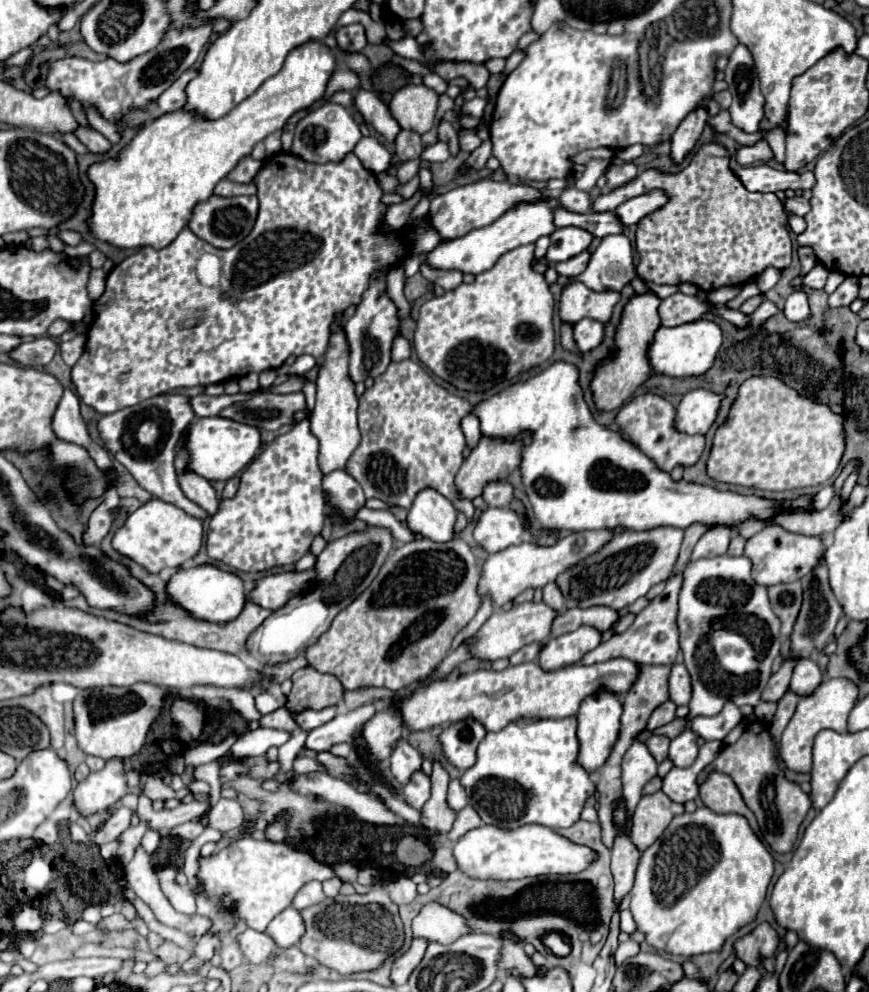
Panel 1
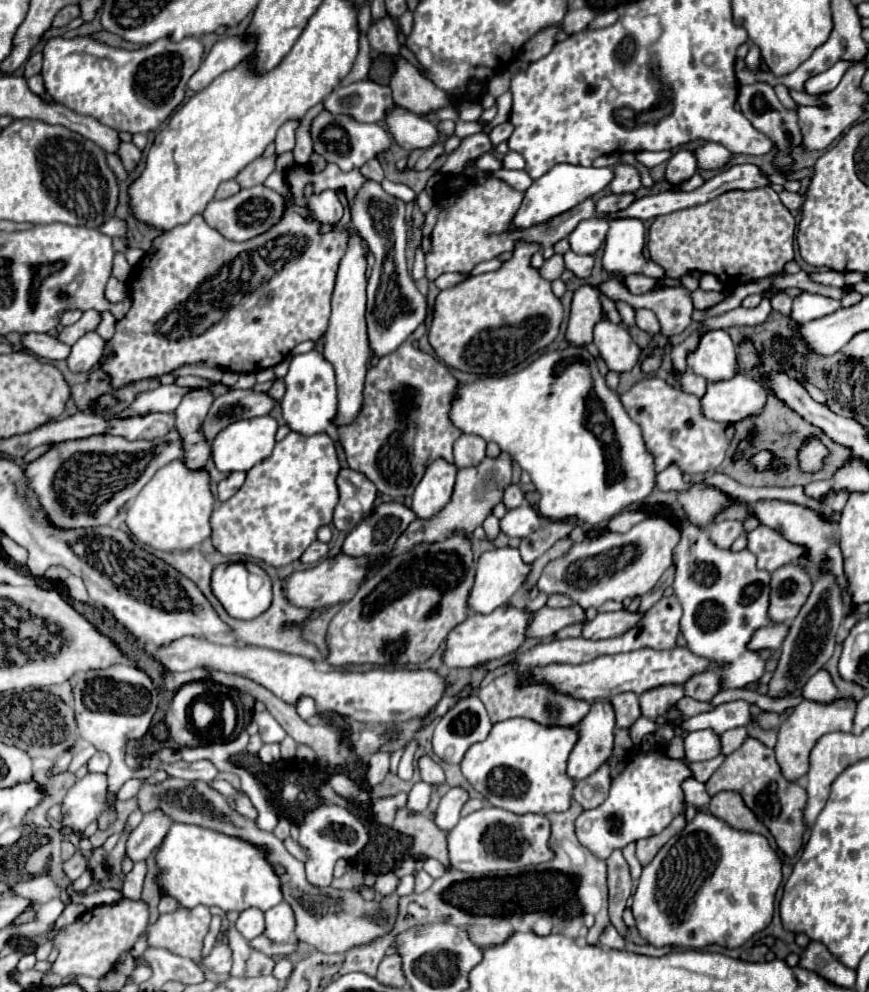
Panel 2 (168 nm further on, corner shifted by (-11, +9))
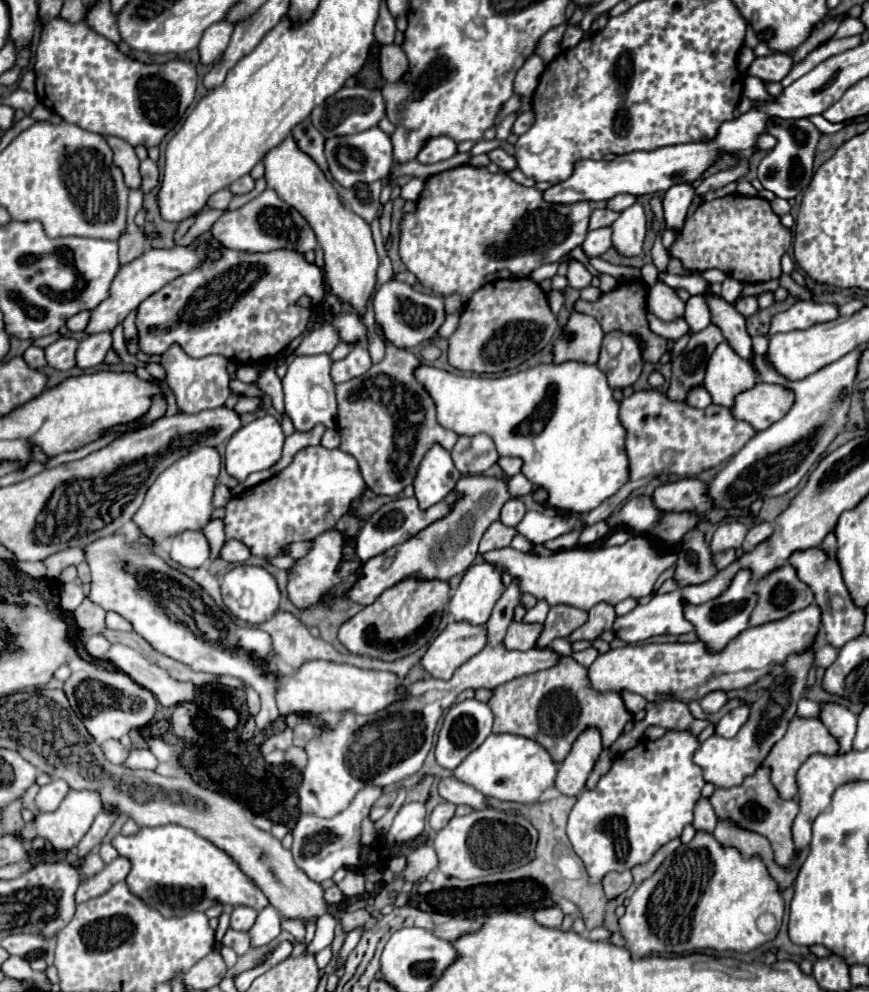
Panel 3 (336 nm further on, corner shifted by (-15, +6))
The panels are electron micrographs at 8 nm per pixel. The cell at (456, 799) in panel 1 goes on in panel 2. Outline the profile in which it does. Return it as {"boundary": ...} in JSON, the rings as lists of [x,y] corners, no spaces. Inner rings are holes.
{"boundary":[[[452,787],[438,803],[438,809],[436,809],[436,817],[434,817],[434,823],[442,829],[442,831],[450,831],[458,819],[460,819],[460,809],[462,805],[468,801],[468,793],[460,787]]]}

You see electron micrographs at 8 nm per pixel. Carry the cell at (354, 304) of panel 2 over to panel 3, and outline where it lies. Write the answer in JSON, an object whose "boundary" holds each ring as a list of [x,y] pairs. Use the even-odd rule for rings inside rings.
{"boundary":[[[288,136],[280,146],[272,148],[264,156],[264,166],[266,166],[264,176],[268,186],[274,188],[280,194],[280,198],[284,198],[284,202],[294,206],[312,226],[318,244],[324,250],[330,294],[334,294],[342,304],[348,304],[350,312],[362,318],[368,300],[374,294],[376,270],[378,270],[378,254],[370,226],[342,202],[336,188],[326,180],[318,164],[308,154],[298,150],[292,136]]]}

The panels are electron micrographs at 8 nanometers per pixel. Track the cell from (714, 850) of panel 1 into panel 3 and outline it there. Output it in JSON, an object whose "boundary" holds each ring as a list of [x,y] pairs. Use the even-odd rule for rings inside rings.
{"boundary":[[[696,832],[692,842],[676,848],[672,858],[666,858],[660,868],[646,878],[636,892],[630,896],[626,914],[620,918],[620,930],[626,938],[626,948],[632,952],[632,958],[642,958],[650,954],[684,954],[694,950],[734,950],[750,952],[760,944],[772,940],[778,930],[772,934],[762,934],[756,926],[760,914],[774,914],[776,922],[782,922],[784,916],[784,898],[778,882],[770,876],[764,860],[760,856],[746,858],[734,846],[720,846],[720,842],[710,832]]]}

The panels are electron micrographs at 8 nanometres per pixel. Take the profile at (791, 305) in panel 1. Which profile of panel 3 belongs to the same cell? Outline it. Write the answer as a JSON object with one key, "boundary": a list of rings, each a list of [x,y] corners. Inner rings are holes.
{"boundary":[[[798,300],[790,310],[776,314],[772,318],[770,332],[790,332],[790,330],[806,330],[820,322],[830,322],[838,318],[838,306],[836,304],[818,304],[812,300]]]}

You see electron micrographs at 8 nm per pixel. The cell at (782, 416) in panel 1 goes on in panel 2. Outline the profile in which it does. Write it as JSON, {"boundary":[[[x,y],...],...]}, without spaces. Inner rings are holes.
{"boundary":[[[810,439],[806,445],[804,445],[804,449],[800,451],[800,469],[802,471],[808,471],[808,473],[812,473],[812,471],[816,471],[816,469],[820,469],[820,463],[824,461],[824,457],[828,455],[828,449],[820,443],[820,439]]]}

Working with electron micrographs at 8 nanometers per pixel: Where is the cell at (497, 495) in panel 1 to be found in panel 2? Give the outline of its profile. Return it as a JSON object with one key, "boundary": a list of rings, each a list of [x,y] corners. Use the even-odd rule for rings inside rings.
{"boundary":[[[510,485],[510,487],[506,487],[506,491],[504,491],[504,499],[502,499],[502,503],[506,505],[506,509],[516,509],[516,507],[522,505],[522,501],[524,501],[524,493],[520,491],[518,485]]]}

